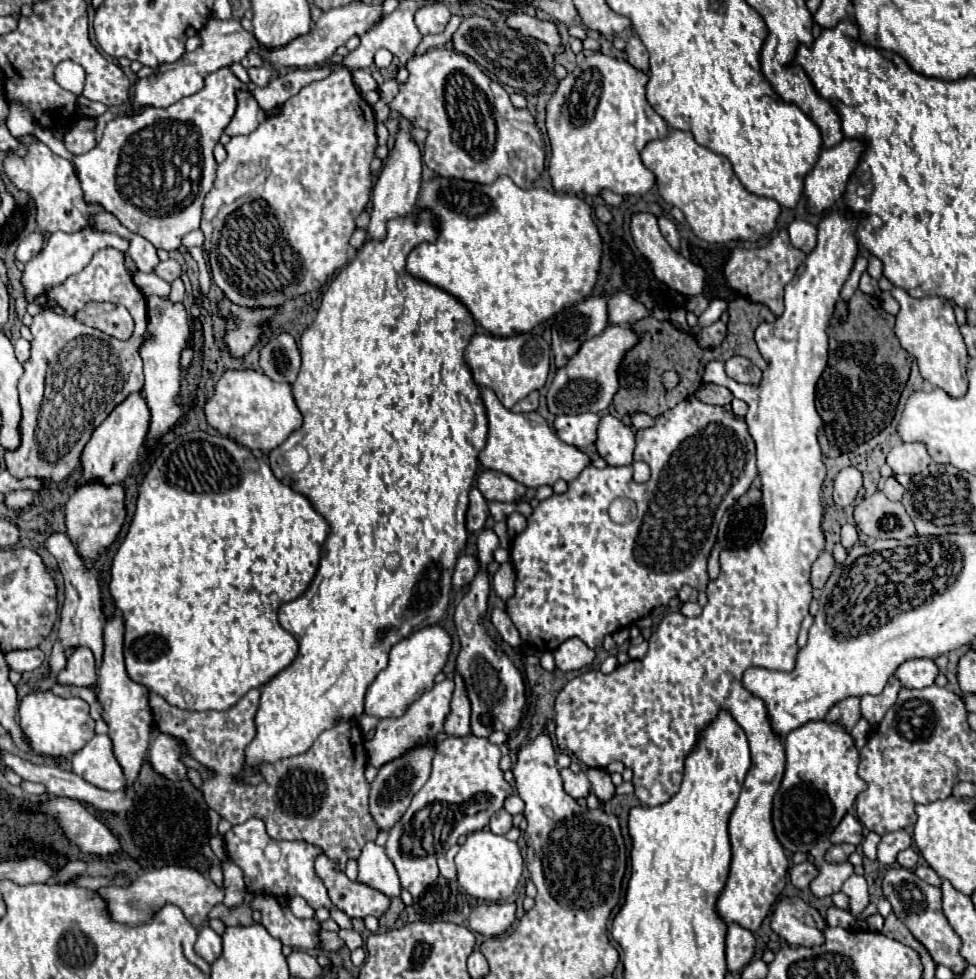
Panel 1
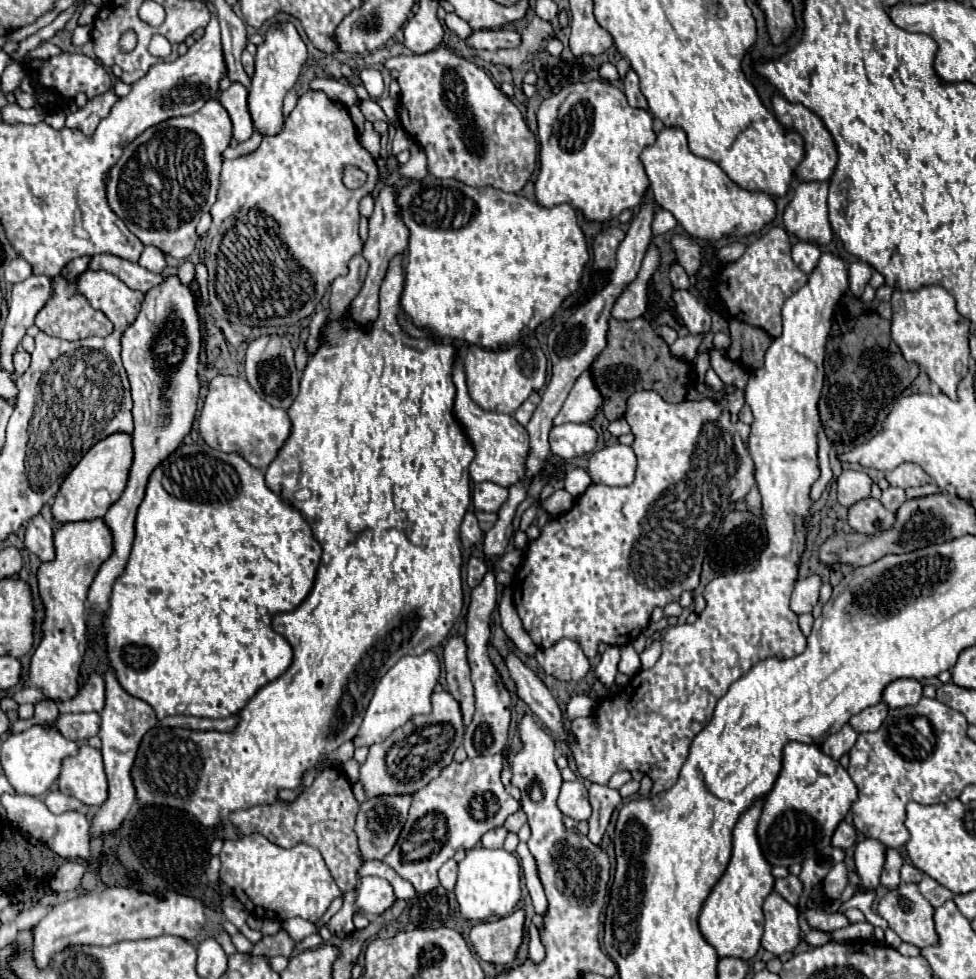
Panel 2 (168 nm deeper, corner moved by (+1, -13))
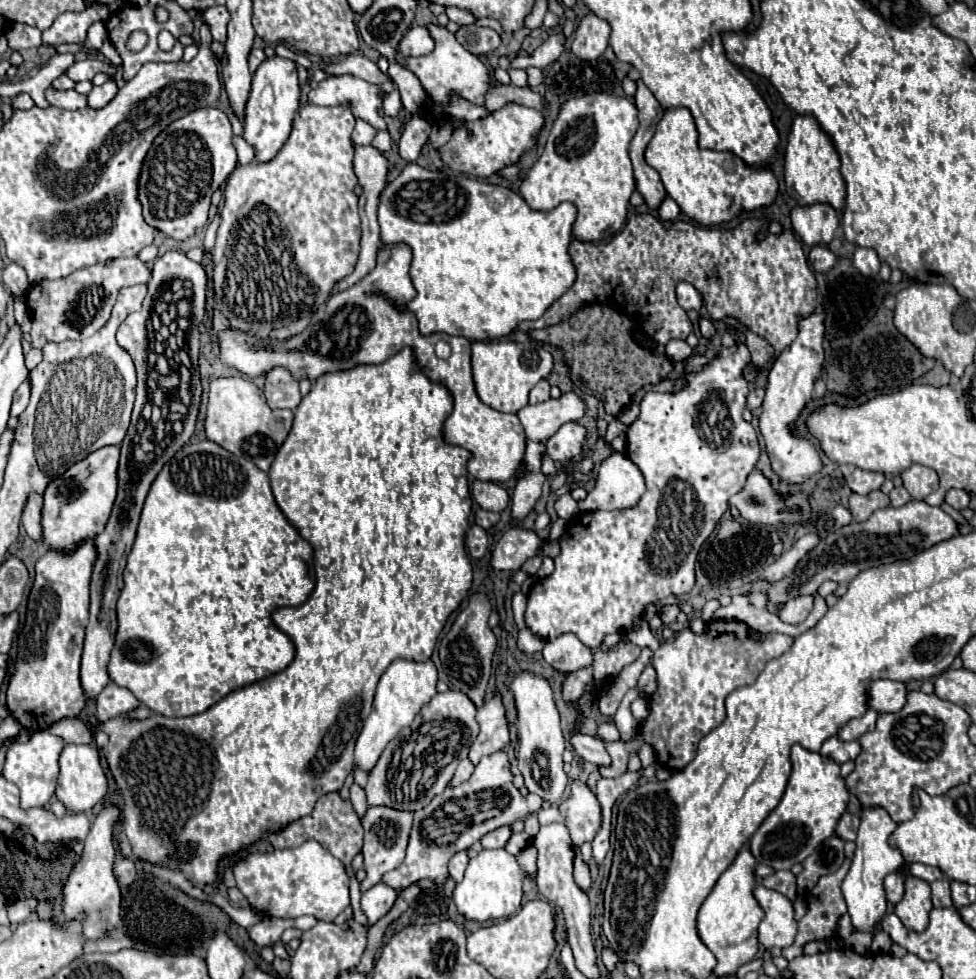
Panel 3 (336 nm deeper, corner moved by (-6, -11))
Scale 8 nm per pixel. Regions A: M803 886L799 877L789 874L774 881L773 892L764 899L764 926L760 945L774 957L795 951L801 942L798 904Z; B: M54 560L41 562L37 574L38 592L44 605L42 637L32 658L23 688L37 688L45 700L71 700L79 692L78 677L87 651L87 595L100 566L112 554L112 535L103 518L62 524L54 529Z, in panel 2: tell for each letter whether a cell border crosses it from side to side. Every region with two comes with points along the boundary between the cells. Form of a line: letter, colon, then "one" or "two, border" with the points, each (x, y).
A: two, border (773, 892), (779, 893), (794, 907)
B: one

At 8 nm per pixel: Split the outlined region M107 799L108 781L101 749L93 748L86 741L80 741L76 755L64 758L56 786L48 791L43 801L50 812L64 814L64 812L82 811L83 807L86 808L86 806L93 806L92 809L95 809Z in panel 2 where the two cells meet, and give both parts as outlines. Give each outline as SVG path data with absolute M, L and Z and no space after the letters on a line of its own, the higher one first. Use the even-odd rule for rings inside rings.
M80 741L76 755L64 758L55 787L78 799L84 808L102 805L108 799L108 781L101 749Z
M56 787L48 791L43 801L46 803L48 810L54 814L64 814L64 812L83 810L83 806L78 799L64 794L61 790L57 790Z

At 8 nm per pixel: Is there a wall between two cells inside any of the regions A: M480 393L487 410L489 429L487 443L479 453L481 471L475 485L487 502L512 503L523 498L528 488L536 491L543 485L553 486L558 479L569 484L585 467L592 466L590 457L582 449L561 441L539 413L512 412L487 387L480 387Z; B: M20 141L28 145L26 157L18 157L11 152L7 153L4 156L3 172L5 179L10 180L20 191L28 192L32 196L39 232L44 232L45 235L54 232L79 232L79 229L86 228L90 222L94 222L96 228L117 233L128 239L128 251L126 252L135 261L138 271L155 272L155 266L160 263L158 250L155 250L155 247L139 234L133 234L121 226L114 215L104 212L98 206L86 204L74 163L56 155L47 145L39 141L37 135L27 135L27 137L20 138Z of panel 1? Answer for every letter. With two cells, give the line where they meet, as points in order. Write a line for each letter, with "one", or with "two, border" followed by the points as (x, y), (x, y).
A: two, border (481, 469), (485, 468), (504, 472), (520, 482), (526, 489)
B: one

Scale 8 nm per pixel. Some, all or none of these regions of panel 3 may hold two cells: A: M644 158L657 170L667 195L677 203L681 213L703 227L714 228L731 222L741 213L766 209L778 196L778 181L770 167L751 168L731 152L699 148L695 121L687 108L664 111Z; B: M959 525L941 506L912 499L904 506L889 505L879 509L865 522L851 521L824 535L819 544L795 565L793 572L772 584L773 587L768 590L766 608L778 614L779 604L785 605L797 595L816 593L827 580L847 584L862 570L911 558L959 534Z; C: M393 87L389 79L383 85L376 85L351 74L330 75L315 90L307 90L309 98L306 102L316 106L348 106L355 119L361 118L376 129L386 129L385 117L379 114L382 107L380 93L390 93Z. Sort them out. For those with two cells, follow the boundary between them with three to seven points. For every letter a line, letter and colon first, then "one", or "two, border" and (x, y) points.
A: one
B: one
C: one

